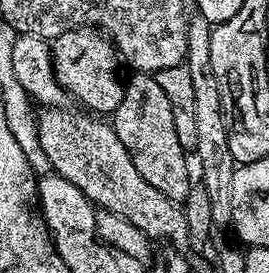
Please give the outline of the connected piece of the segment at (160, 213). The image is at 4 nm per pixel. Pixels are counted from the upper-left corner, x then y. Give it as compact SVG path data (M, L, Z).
M43 108L37 114L40 146L48 157L52 171L69 180L69 184L77 184L77 188L81 188L83 195L100 211L121 216L129 220L133 228L141 228L148 240L163 242L159 244L186 243L187 226L182 205L169 200L165 192L157 192L157 188L153 188L153 184L137 172L114 125L107 123L106 126L102 117L78 109L63 109Z

